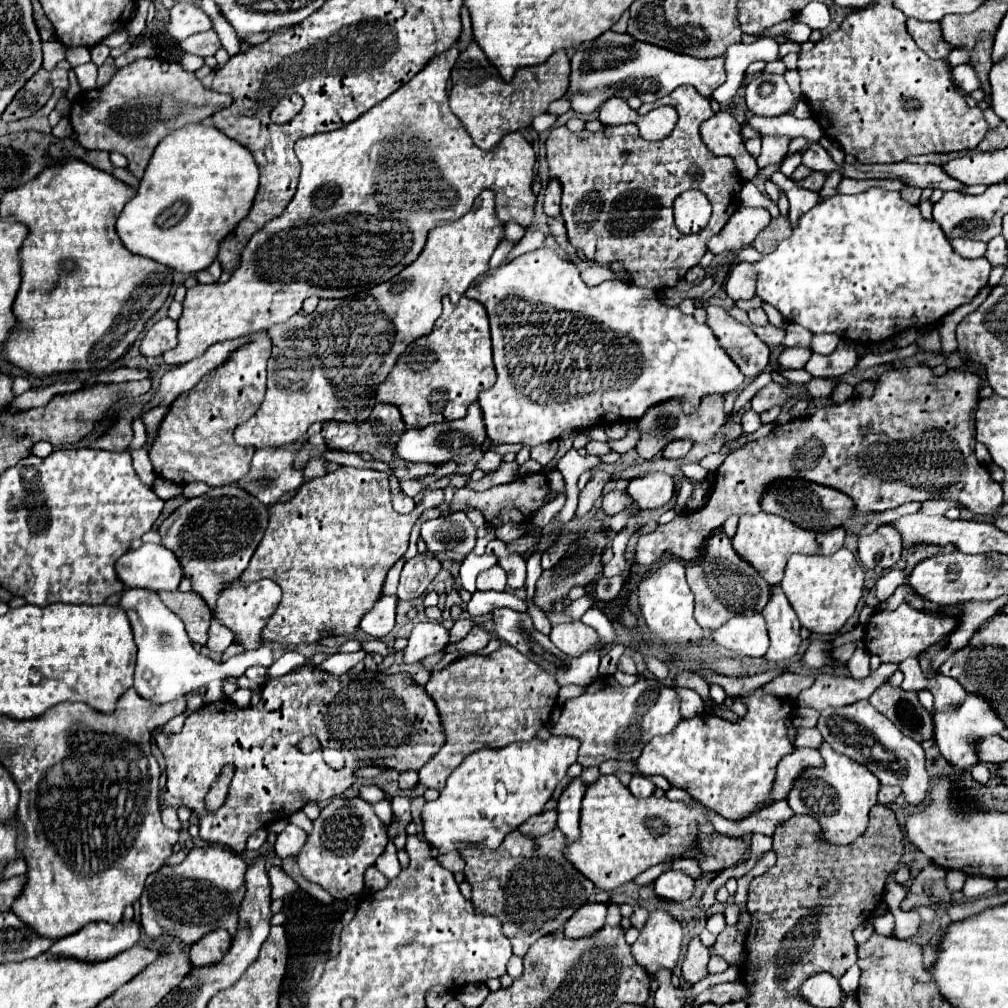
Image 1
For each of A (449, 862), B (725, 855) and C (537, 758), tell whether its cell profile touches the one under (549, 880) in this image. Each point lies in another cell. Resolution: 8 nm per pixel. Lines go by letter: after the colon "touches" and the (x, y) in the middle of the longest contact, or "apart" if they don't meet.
A: touches (462, 859)
B: touches (573, 864)
C: touches (492, 848)

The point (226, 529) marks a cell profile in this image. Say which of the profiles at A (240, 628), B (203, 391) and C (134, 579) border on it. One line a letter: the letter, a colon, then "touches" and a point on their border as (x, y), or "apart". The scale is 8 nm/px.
A: touches (218, 616)
B: touches (223, 485)
C: touches (175, 556)

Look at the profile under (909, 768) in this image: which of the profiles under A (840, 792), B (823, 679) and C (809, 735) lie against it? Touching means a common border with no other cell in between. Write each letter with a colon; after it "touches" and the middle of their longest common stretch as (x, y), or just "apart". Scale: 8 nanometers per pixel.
A: touches (853, 760)
B: touches (843, 706)
C: touches (820, 733)

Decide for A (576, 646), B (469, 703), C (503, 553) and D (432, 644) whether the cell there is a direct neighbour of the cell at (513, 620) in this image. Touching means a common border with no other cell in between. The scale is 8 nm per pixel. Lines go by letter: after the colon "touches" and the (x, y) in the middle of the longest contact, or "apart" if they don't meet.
A: touches (565, 652)
B: touches (533, 662)
C: apart
D: apart

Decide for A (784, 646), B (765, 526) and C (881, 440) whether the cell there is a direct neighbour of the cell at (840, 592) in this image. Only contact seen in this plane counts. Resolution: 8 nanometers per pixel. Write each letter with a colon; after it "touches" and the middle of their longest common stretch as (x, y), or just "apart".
A: touches (790, 603)
B: touches (806, 554)
C: apart

